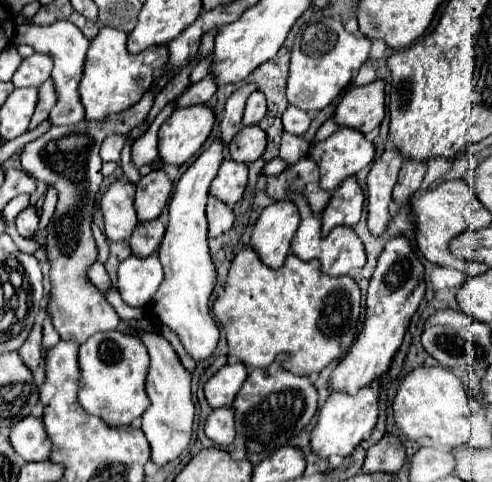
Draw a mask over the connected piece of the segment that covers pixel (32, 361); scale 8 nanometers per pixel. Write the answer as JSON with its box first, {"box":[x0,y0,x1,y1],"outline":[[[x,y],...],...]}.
{"box":[18,323,42,375],"outline":[[[36,323],[34,329],[30,331],[30,337],[26,339],[26,343],[18,349],[22,361],[26,363],[26,367],[28,367],[34,375],[40,371],[40,363],[42,363],[40,343],[42,343],[42,327]]]}

